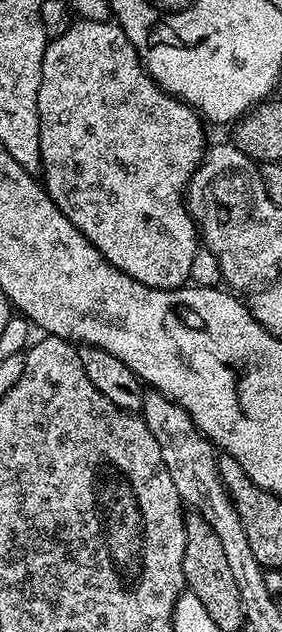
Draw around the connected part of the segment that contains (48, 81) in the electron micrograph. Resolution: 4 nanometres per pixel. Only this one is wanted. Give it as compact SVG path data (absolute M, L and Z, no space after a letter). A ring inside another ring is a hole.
M80 18L72 22L69 29L61 37L50 40L45 49L45 57L41 65L41 89L37 89L37 113L39 114L39 136L41 137L41 182L47 188L49 197L81 229L81 233L102 253L117 269L121 269L129 277L141 281L141 285L149 285L153 289L177 289L190 280L193 269L193 257L201 249L201 236L195 226L195 220L187 212L185 192L195 171L209 147L207 135L203 132L204 120L195 108L182 103L174 95L162 91L155 84L151 74L143 65L139 51L125 37L125 33L114 21L89 20Z

